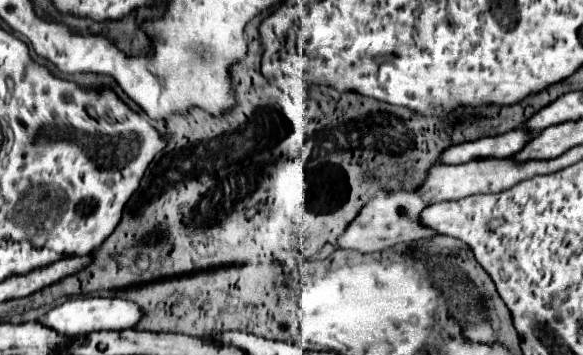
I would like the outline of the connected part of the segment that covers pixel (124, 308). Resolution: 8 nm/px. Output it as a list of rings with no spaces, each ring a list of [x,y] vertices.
[[[68,297],[64,303],[56,305],[50,309],[44,319],[40,321],[42,325],[54,329],[56,333],[76,337],[76,335],[88,335],[92,331],[118,331],[118,329],[130,329],[134,327],[142,317],[142,311],[138,309],[136,303],[126,301],[126,299],[108,299],[108,297]]]

